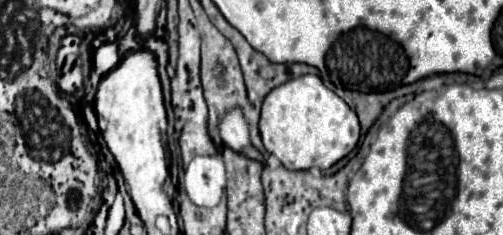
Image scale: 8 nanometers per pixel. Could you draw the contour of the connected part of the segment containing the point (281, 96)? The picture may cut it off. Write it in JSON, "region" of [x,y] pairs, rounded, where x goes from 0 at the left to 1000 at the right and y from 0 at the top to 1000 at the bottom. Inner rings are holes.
{"region":[[[626,315],[583,332],[527,409],[515,562],[527,638],[547,655],[575,723],[614,723],[618,706],[650,723],[686,672],[718,579],[710,485]]]}

